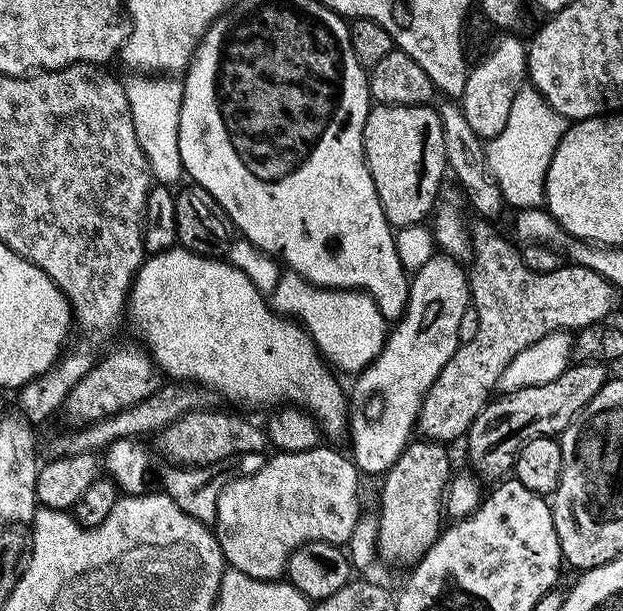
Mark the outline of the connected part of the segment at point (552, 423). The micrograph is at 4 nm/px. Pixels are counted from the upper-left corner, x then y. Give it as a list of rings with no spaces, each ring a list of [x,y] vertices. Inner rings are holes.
[[[576,363],[546,385],[497,394],[484,406],[482,413],[478,413],[466,436],[468,459],[477,471],[475,474],[481,480],[503,480],[515,468],[518,453],[526,444],[535,439],[563,435],[580,410],[595,397],[598,389],[602,389],[606,382],[604,371],[603,363]]]

